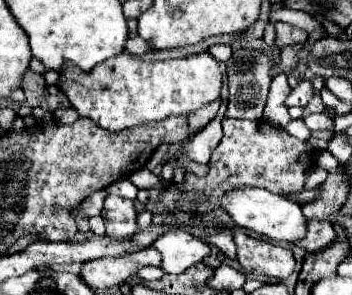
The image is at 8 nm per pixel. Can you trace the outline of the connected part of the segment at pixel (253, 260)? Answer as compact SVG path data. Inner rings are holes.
M235 228L233 238L237 244L237 260L243 270L275 278L287 278L295 270L295 258L289 248L251 238L241 228Z

